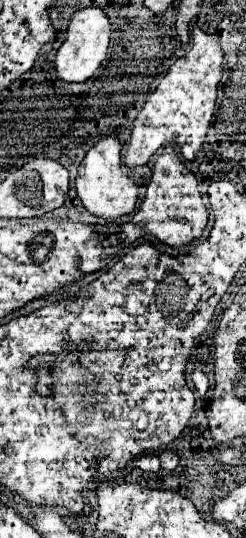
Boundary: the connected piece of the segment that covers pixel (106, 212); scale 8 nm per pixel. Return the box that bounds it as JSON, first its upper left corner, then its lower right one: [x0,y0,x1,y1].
[75,137,137,221]

